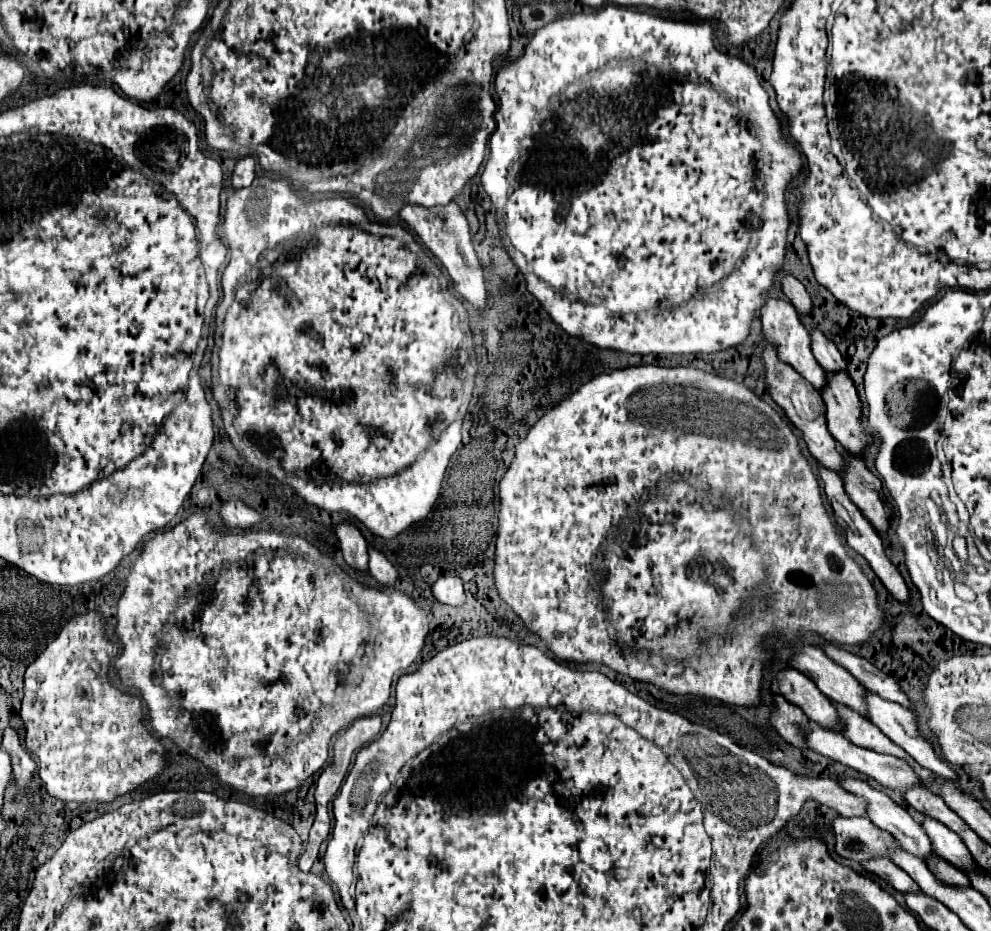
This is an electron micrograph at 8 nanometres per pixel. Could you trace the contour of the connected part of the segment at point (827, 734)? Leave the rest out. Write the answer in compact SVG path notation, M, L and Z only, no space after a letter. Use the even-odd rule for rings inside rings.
M812 723L806 731L804 731L804 741L808 745L808 749L824 755L824 757L830 757L842 765L848 765L872 779L876 779L880 785L886 785L890 789L898 789L900 793L904 789L908 789L908 785L922 785L922 781L912 773L912 769L898 757L892 757L892 755L882 755L882 753L876 753L876 751L870 751L870 749L864 749L864 747L858 747L854 745L852 741L848 741L842 733L834 731L834 729L824 729L820 727L818 723Z

